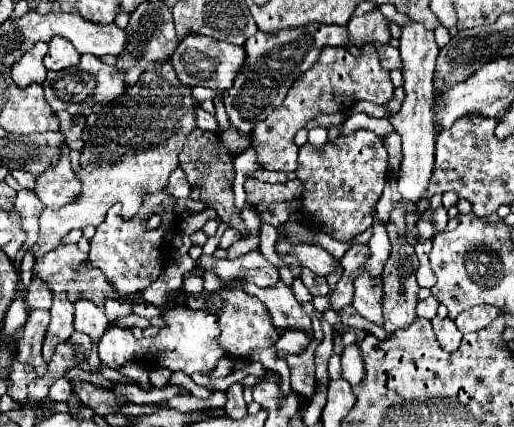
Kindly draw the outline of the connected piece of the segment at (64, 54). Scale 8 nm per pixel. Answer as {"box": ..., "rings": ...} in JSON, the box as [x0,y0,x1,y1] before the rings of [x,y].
{"box":[45,36,81,70],"rings":[[[55,36],[55,40],[49,42],[49,54],[45,56],[45,68],[47,70],[73,68],[75,64],[79,64],[79,58],[81,58],[81,54],[75,52],[75,48],[69,40]]]}

